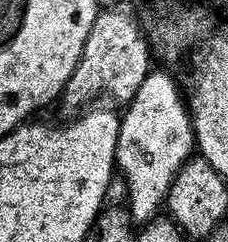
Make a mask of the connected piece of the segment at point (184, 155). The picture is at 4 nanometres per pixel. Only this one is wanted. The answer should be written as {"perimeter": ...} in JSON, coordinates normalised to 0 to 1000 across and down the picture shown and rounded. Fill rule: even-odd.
{"perimeter":[[[662,289],[614,372],[548,434],[518,517],[509,694],[553,740],[570,789],[561,872],[592,913],[654,917],[697,888],[772,719],[838,657],[855,612],[851,525],[803,368],[781,368],[737,302]]]}

